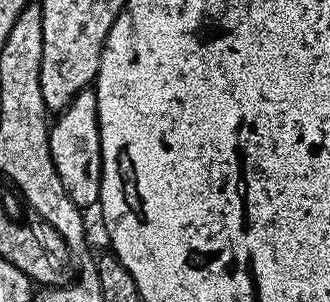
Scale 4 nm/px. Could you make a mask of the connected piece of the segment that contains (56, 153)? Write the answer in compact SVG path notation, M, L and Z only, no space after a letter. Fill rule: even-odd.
M92 87L77 92L75 98L66 108L60 109L61 116L52 121L49 129L49 149L55 162L55 170L67 190L67 194L77 204L78 208L88 209L88 204L96 205L101 198L101 131L97 121L97 93Z

